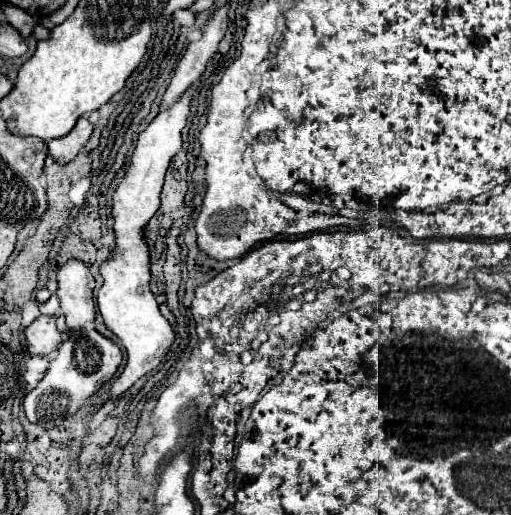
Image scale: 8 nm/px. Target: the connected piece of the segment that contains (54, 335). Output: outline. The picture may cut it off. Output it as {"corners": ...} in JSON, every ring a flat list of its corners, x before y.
{"corners":[[39,316,27,326,25,336,27,352,31,356,47,356,63,342,63,334,55,326,55,316]]}

